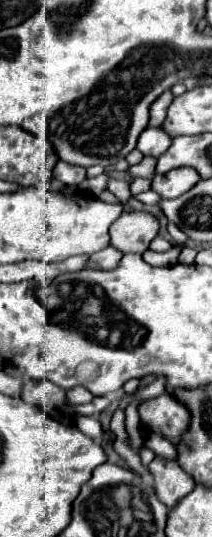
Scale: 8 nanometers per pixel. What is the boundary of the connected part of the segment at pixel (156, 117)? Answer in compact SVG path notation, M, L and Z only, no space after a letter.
M163 93L161 99L157 99L151 107L151 119L149 119L149 127L161 127L161 123L165 121L165 115L167 115L167 107L171 105L173 97L171 93Z

